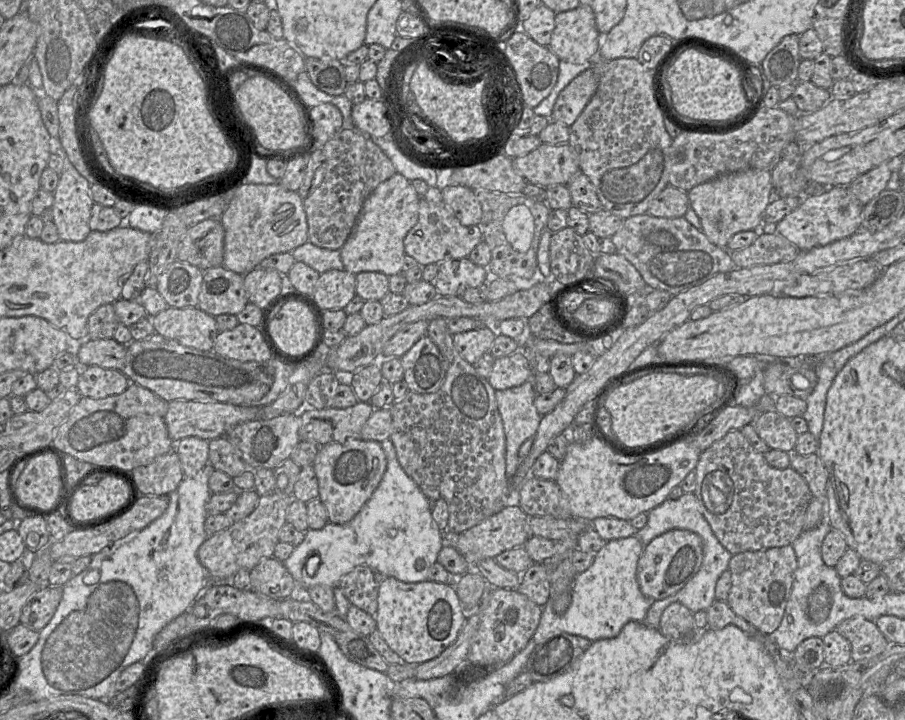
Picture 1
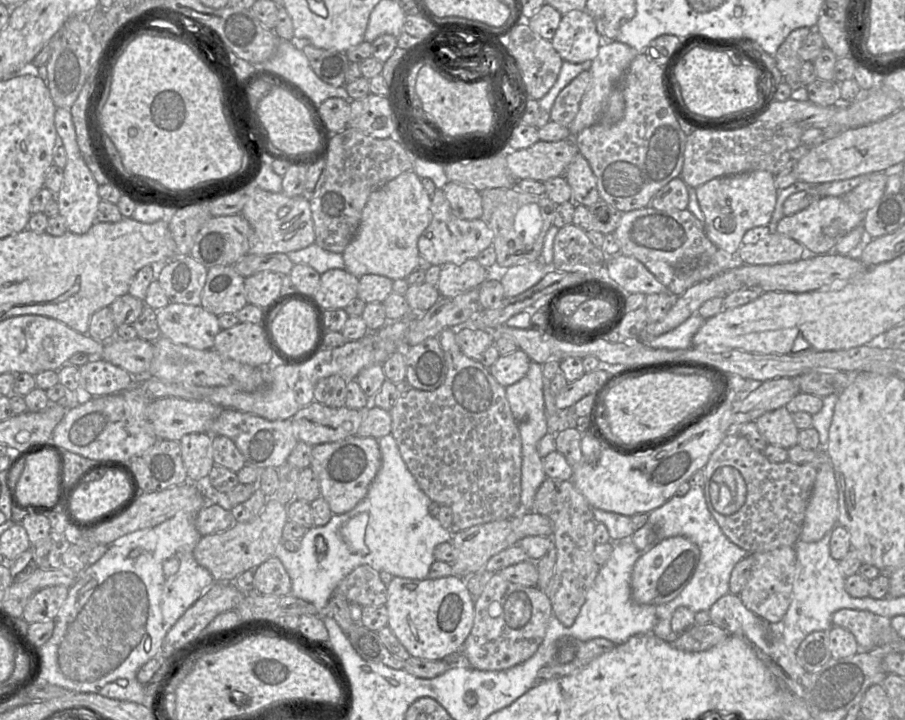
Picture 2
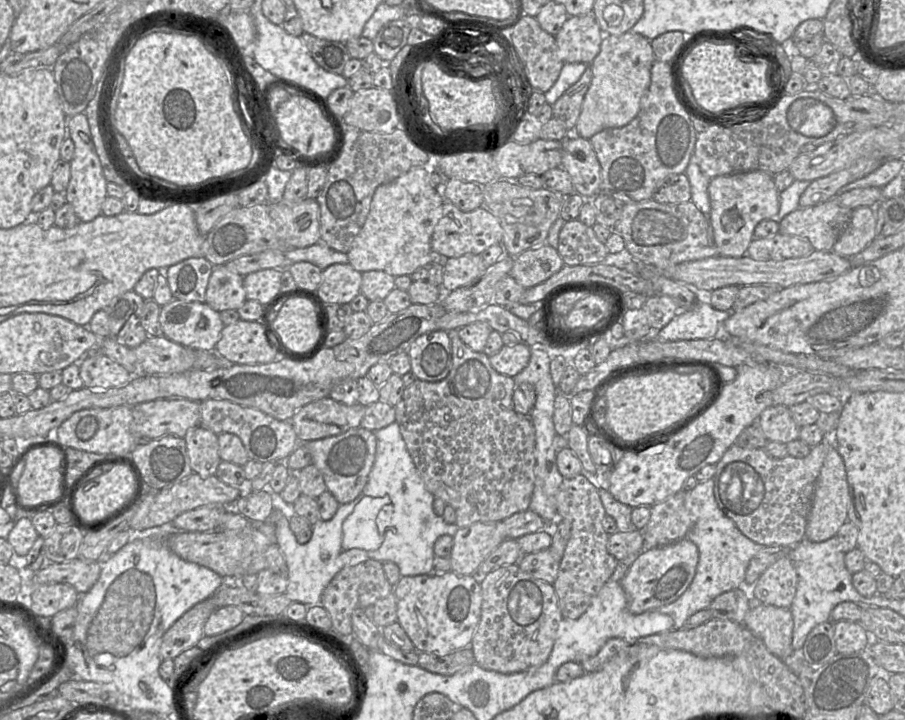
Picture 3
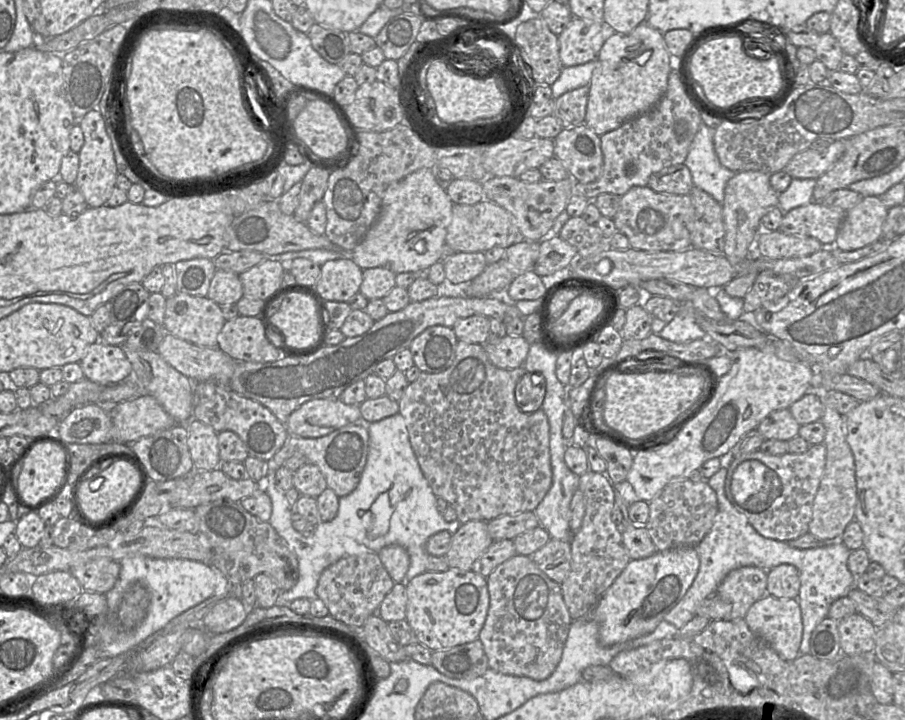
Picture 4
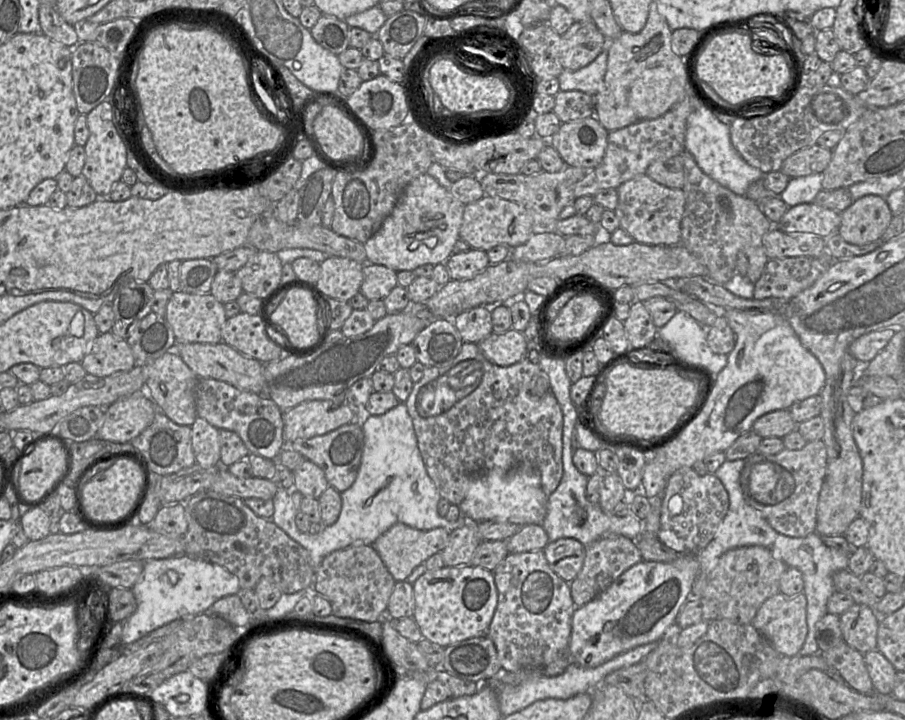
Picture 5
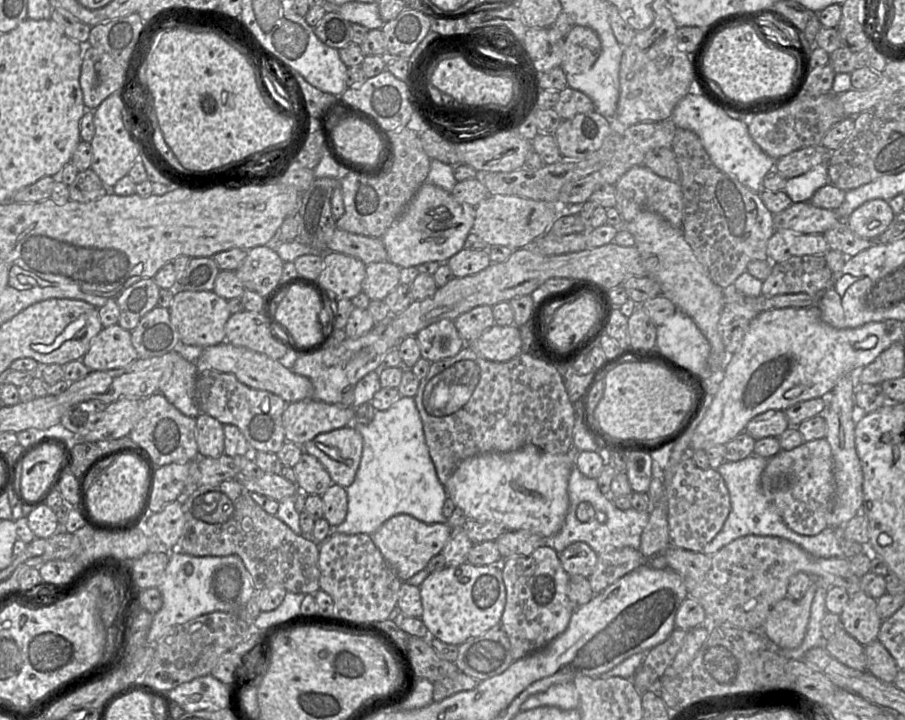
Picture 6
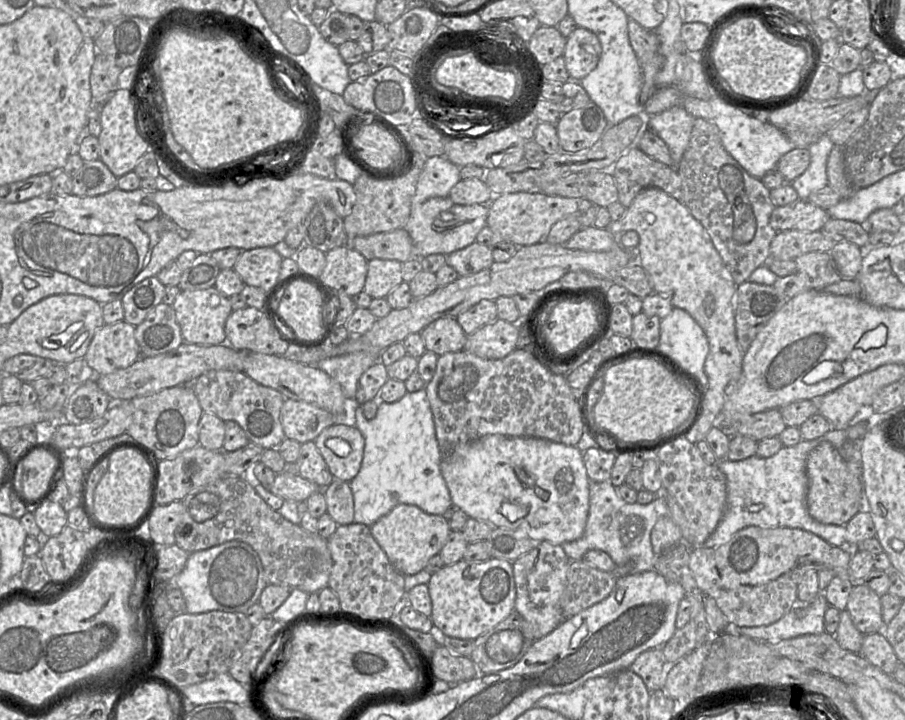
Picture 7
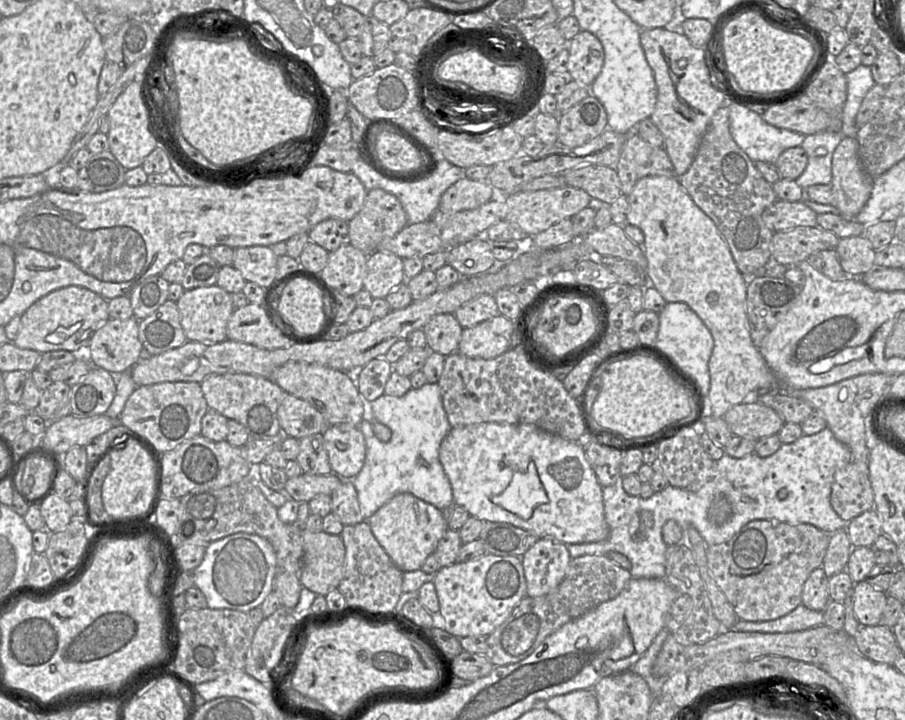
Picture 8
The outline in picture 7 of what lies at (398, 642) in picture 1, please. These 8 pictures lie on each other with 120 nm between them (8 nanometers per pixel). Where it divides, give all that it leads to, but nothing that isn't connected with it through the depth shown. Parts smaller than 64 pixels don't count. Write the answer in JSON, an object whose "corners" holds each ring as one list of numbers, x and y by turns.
{"corners":[[461,560,432,574,427,586,432,603,431,621,446,637,475,640,514,611,516,587,512,562,507,560]]}

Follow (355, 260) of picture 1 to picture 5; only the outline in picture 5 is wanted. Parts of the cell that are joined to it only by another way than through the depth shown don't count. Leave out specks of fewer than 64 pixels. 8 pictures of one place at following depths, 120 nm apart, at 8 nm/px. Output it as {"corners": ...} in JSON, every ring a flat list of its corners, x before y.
{"corners":[[428,173,419,175,404,188,379,230,364,243,367,262,384,265,396,272,413,271,424,264,445,263,454,253,455,243,459,239,464,207,465,204,455,198,450,190,443,187,434,177]]}

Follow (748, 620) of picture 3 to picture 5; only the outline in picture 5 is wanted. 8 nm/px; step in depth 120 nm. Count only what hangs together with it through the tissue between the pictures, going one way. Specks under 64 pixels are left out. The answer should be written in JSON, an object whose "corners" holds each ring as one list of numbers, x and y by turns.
{"corners":[[802,592,793,597,777,593,758,609,751,625,781,655,799,654,808,632,807,599]]}

